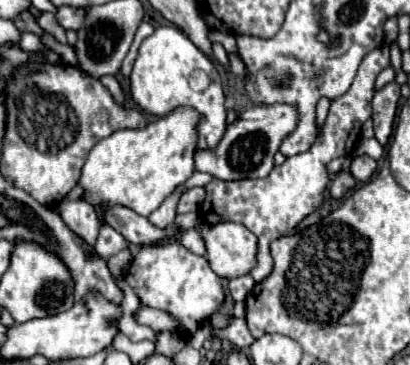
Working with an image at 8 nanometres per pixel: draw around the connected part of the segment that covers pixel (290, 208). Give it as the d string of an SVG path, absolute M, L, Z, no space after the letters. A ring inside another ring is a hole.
M381 46L363 58L351 88L343 96L331 100L327 122L323 126L325 132L315 140L315 144L307 152L289 156L281 166L273 166L273 170L265 178L257 178L257 180L245 178L241 182L211 180L205 186L205 192L207 192L205 202L209 202L207 204L209 214L215 214L217 222L239 222L257 236L257 264L250 274L255 282L264 280L273 269L269 244L289 234L305 216L313 214L321 206L323 192L329 184L327 164L333 158L347 156L353 152L355 144L361 138L361 126L371 116L371 98L375 94L375 78L387 66L389 66L389 46Z

